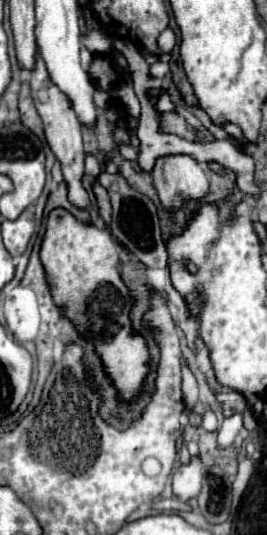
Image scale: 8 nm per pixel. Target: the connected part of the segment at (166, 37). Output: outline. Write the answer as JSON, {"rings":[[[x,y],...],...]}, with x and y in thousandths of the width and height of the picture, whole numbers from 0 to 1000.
{"rings":[[[622,52],[599,67],[592,67],[592,90],[614,97],[614,101],[637,101],[644,90],[659,82],[659,67],[652,67],[652,56],[644,52]]]}

